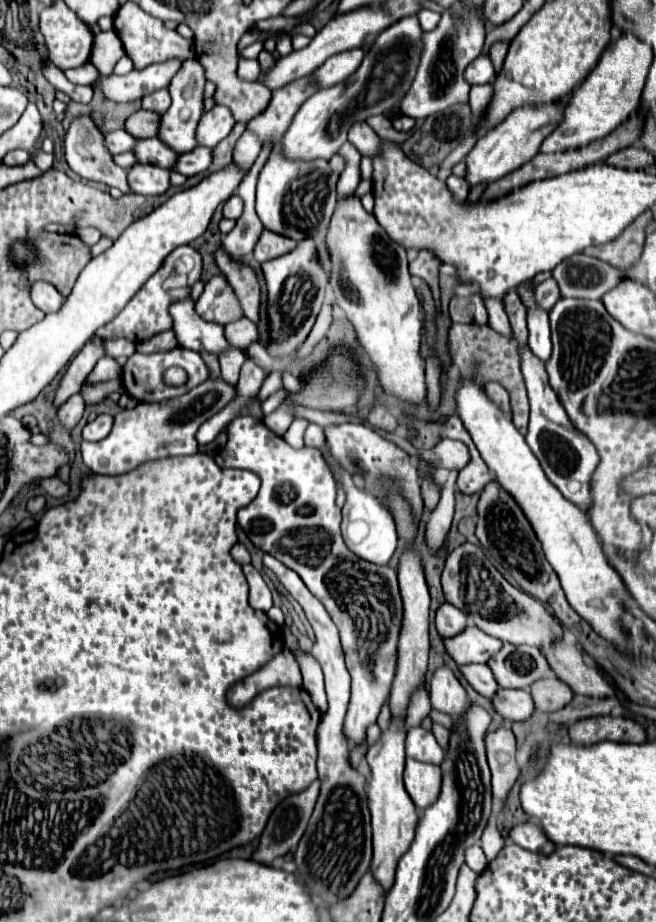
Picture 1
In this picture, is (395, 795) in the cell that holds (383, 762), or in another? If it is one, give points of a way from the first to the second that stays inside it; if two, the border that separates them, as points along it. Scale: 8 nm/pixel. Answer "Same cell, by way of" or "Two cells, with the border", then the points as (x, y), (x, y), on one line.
Same cell, by way of (382, 778)

